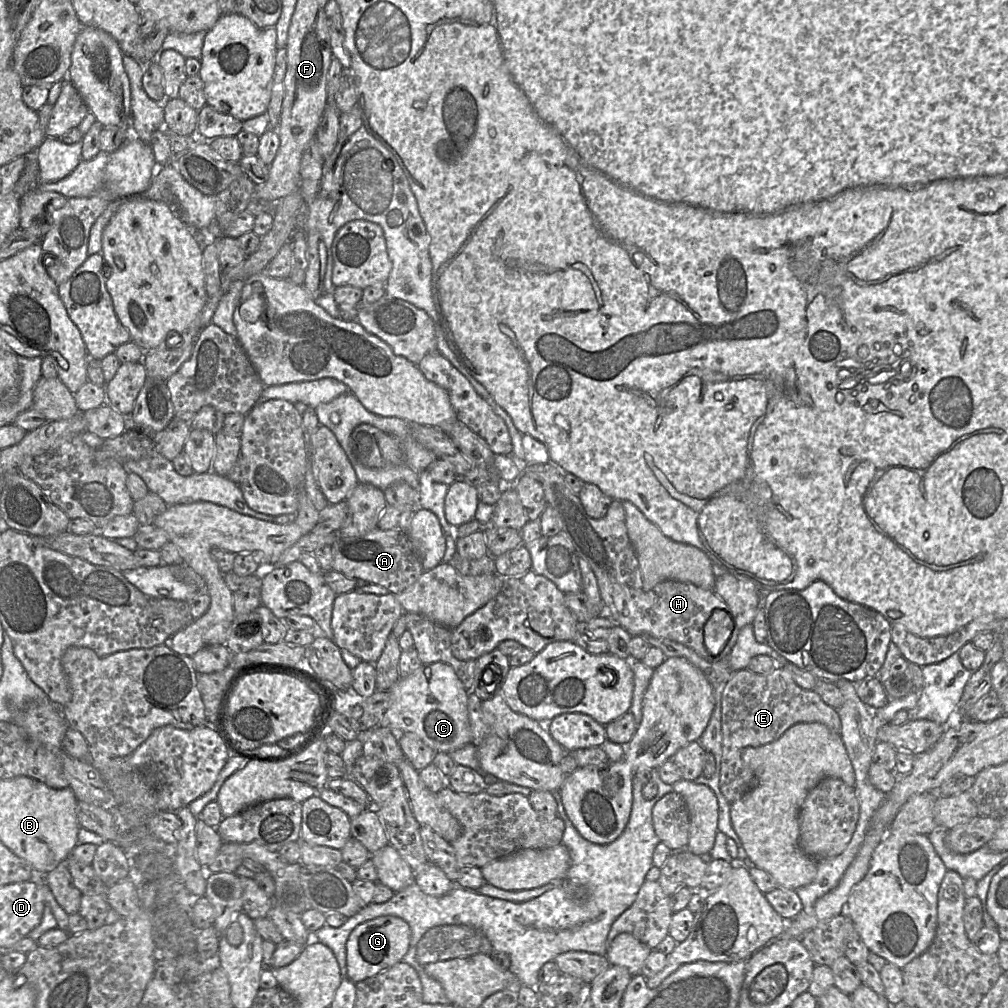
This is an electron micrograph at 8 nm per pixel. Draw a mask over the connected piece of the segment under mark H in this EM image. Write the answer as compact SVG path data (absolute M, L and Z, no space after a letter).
M549 460L547 463L525 463L522 472L522 474L528 475L541 483L547 504L553 507L560 516L562 521L561 532L564 532L570 539L578 557L584 558L591 566L598 581L601 597L608 609L609 617L632 636L649 634L658 638L666 638L691 648L700 657L710 662L718 661L724 657L729 658L729 654L738 640L740 628L734 627L726 647L717 656L711 655L704 643L704 626L711 615L716 610L723 610L731 614L726 602L714 590L700 588L692 583L677 580L665 580L658 583L651 590L644 591L642 572L636 551L628 536L626 513L622 501L613 499L606 516L601 519L592 518L586 513L579 496L574 494L566 484L564 480L565 473L568 472L552 460Z

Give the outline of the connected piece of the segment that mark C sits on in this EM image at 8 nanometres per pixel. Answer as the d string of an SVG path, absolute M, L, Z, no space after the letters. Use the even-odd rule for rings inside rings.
M444 662L423 664L406 677L400 678L389 690L391 705L385 712L380 727L397 731L397 736L413 733L437 752L451 753L472 742L472 732L468 717L468 693L451 665Z

